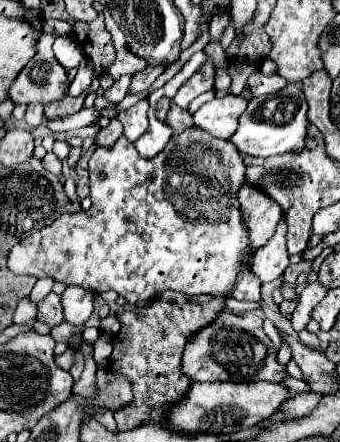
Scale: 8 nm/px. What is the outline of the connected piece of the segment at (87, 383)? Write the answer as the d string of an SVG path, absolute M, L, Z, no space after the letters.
M82 341L79 345L82 353L85 353L85 369L79 377L79 381L73 385L73 393L79 393L87 399L95 397L95 371L97 371L97 363L93 358L93 344Z

